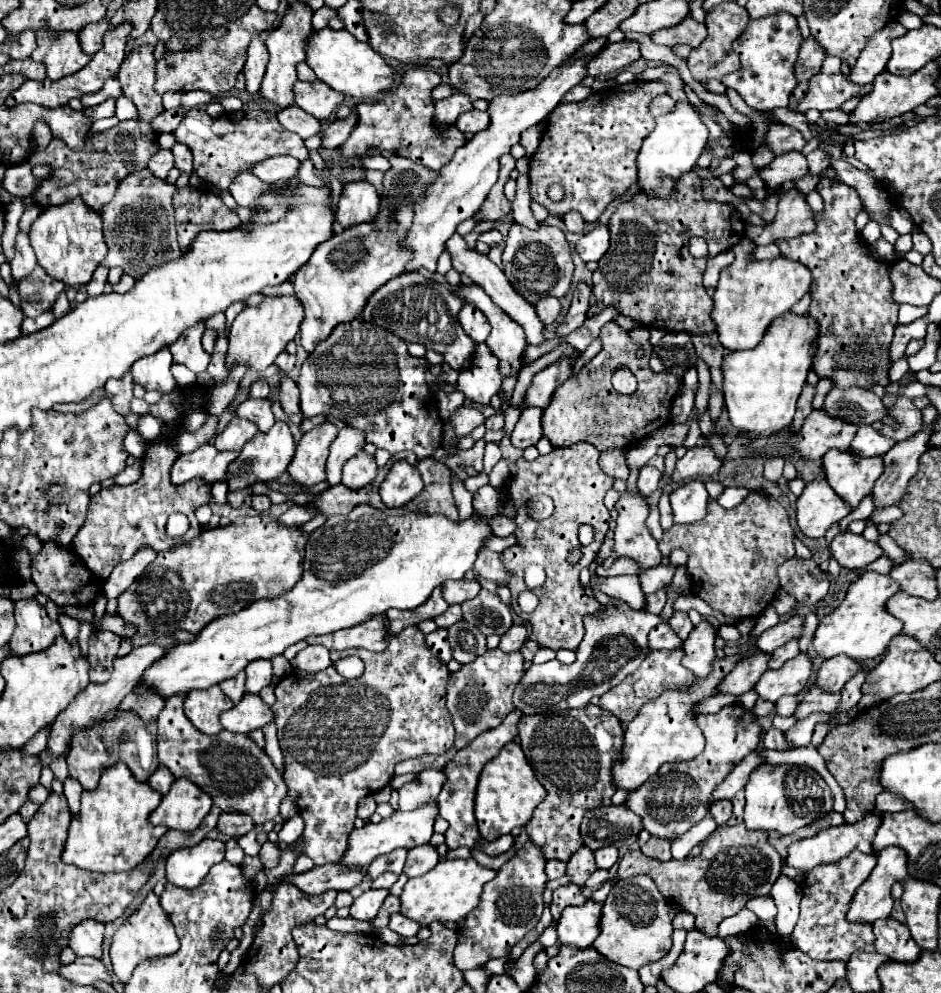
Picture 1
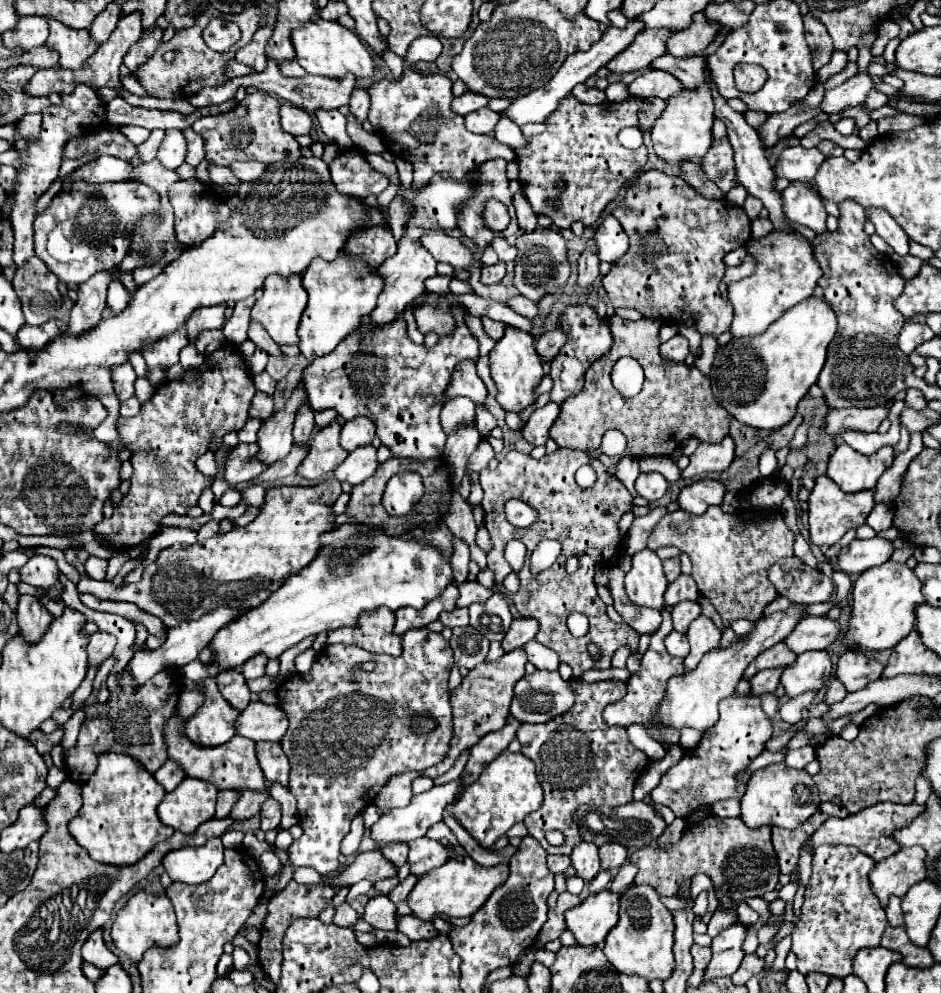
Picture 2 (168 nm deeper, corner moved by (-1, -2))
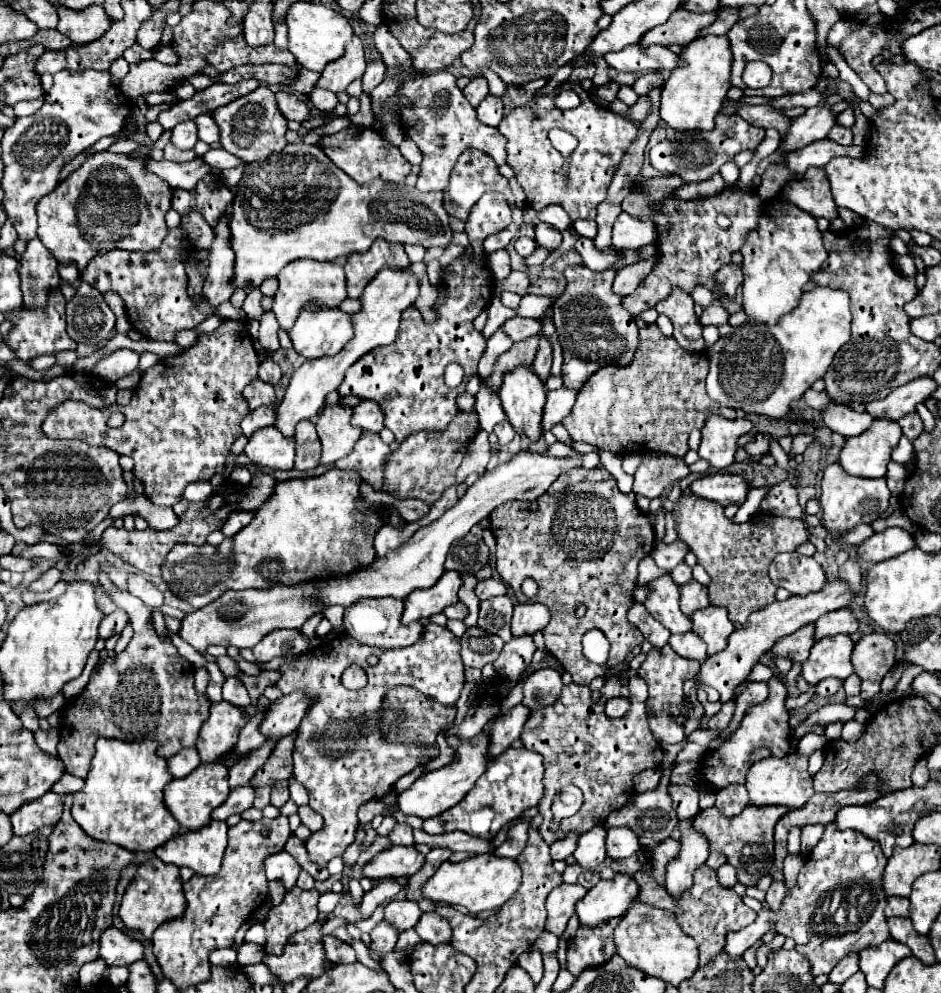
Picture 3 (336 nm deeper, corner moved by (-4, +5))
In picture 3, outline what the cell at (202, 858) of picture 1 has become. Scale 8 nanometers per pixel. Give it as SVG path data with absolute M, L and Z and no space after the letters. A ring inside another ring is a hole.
M213 820L209 826L199 830L183 830L173 840L161 844L155 856L163 862L187 866L195 874L211 876L221 868L223 852L227 848L227 824Z

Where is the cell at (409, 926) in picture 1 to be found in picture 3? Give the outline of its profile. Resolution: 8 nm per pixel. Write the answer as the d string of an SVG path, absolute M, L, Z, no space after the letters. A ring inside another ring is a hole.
M435 912L423 914L419 924L415 926L415 930L429 944L449 944L451 942L449 924L441 916L437 916Z

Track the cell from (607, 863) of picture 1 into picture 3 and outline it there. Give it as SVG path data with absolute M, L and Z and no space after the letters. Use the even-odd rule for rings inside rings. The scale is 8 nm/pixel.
M609 828L607 830L607 854L615 860L629 858L639 850L637 834L629 828Z

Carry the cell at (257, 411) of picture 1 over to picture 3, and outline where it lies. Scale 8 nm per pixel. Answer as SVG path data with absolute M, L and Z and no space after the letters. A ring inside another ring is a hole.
M259 378L253 380L253 382L245 388L243 396L245 396L245 400L247 400L247 404L249 404L251 410L253 410L253 408L259 408L259 406L271 406L271 404L275 404L273 386L267 384L267 382L263 382L263 380L259 380Z

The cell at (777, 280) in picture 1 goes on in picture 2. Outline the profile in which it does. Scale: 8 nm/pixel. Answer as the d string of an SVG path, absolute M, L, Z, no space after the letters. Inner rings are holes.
M800 233L766 235L758 241L748 241L746 249L758 259L758 265L754 275L728 285L728 301L734 307L734 321L730 325L732 337L754 337L764 333L784 311L808 299L822 277L822 271L812 257L812 247Z

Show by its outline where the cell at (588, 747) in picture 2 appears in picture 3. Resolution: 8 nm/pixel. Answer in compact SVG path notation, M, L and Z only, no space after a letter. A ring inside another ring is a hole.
M613 676L605 682L601 688L603 698L595 704L591 700L591 690L589 686L581 686L571 682L569 686L563 686L561 696L557 704L551 704L549 708L541 708L531 712L529 720L525 722L525 728L521 732L521 740L525 748L531 748L543 756L545 764L545 776L543 776L543 786L545 786L545 796L539 802L539 812L543 816L543 824L539 826L541 836L547 844L553 844L561 840L563 834L575 830L579 834L591 830L595 824L601 824L609 812L625 806L629 802L629 796L633 796L633 776L647 770L647 768L657 768L661 766L663 760L663 750L659 742L653 738L651 728L649 728L649 718L647 718L647 688L645 682L639 676L631 676L629 680L629 698L631 706L629 712L623 718L607 718L605 716L605 702L609 698L619 696L621 692L621 682L619 676ZM575 784L583 792L586 807L586 817L571 816L561 820L561 826L557 832L551 832L551 802L553 796L561 786ZM593 800L593 804L592 804ZM592 809L596 812L607 811L607 815L592 815Z

